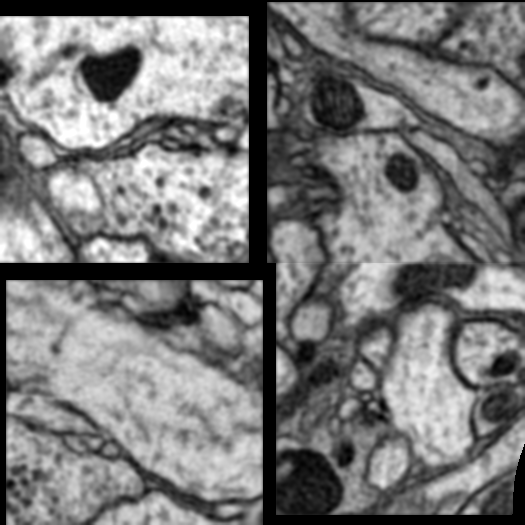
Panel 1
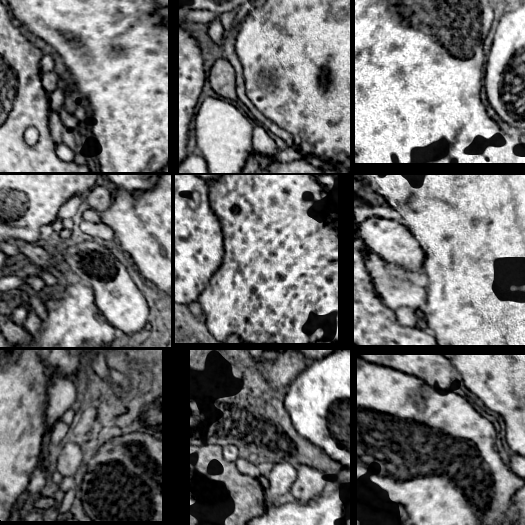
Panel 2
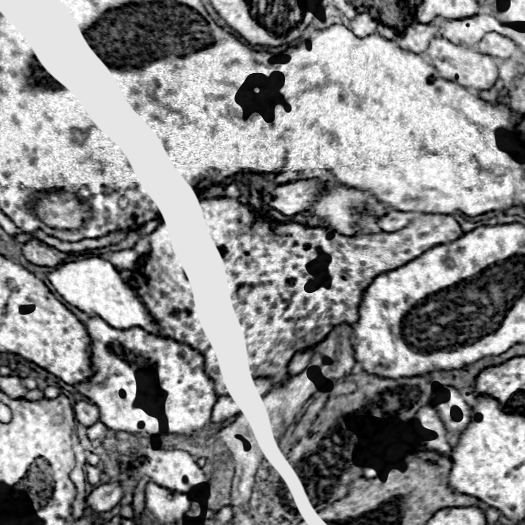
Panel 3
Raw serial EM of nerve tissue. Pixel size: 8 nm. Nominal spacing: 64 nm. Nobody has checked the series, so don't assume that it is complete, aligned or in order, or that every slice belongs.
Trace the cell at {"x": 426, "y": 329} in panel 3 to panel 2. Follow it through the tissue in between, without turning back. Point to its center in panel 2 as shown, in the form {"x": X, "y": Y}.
{"x": 444, "y": 466}

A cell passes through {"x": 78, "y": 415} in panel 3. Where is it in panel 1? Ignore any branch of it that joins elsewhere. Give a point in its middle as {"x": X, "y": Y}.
{"x": 295, "y": 48}

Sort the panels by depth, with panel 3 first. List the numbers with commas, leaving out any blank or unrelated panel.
3, 2, 1

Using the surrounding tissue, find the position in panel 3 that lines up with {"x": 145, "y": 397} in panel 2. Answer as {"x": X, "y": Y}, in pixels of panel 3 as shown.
{"x": 271, "y": 498}

